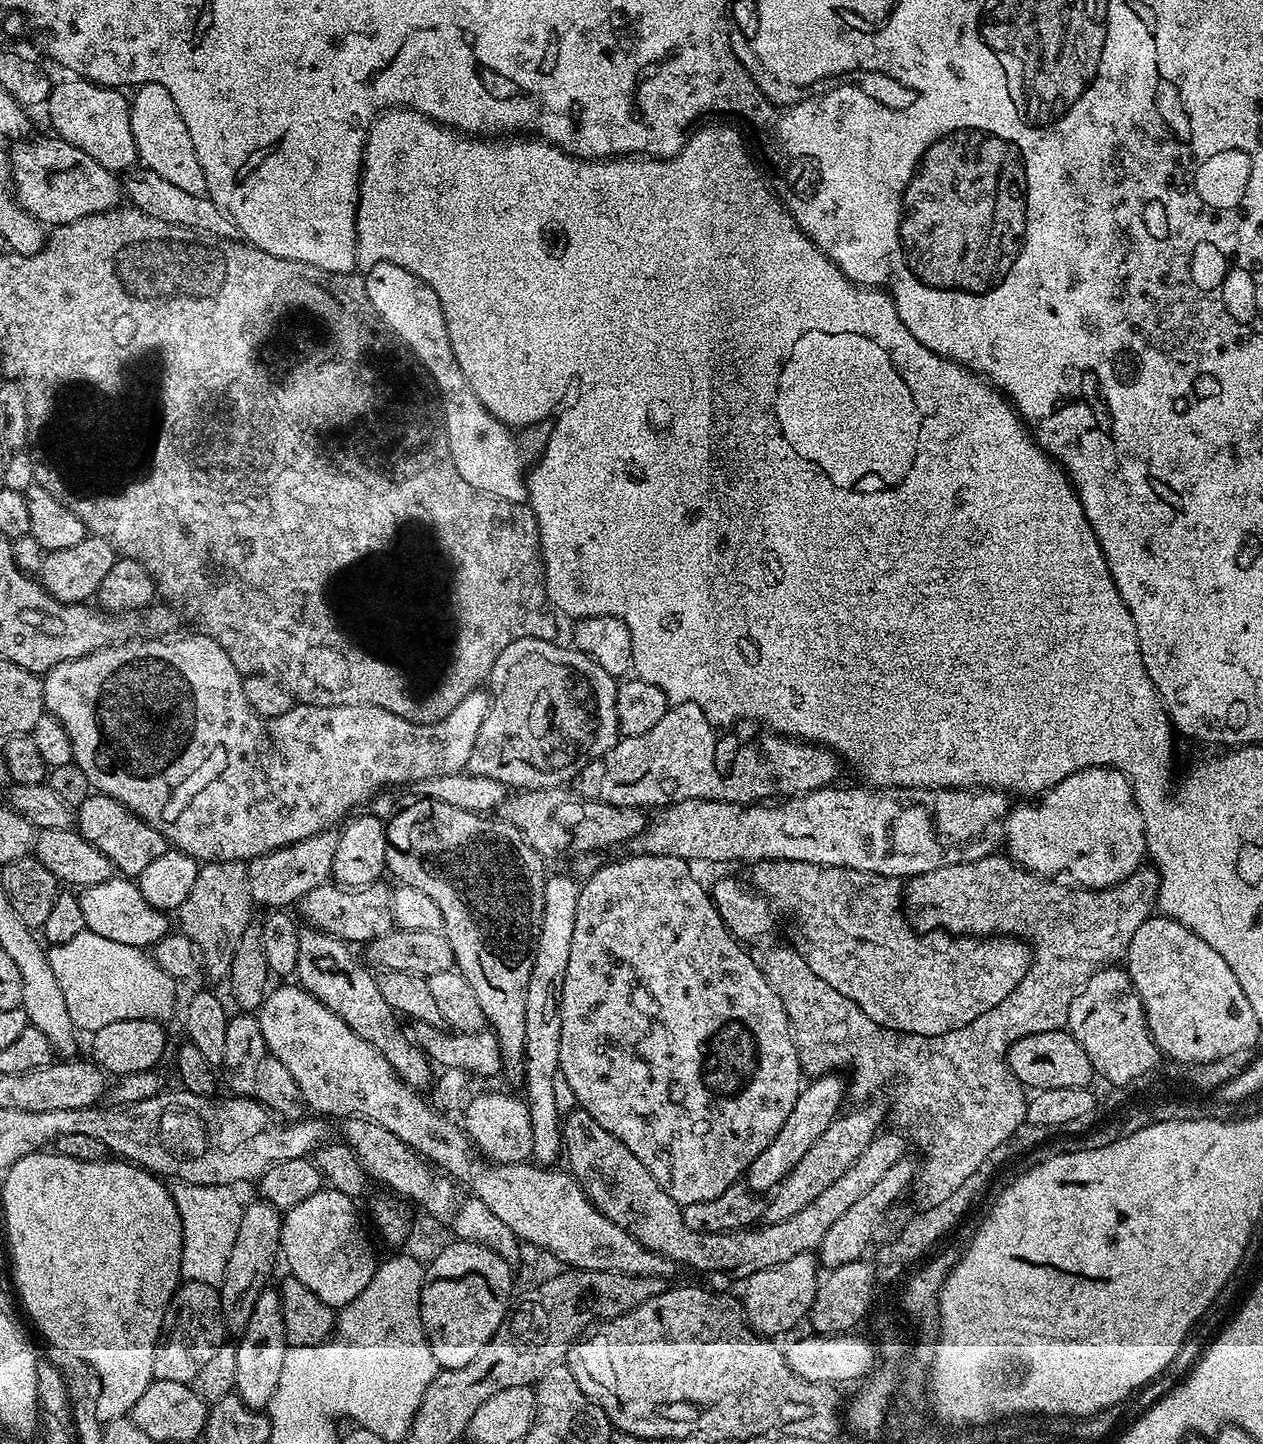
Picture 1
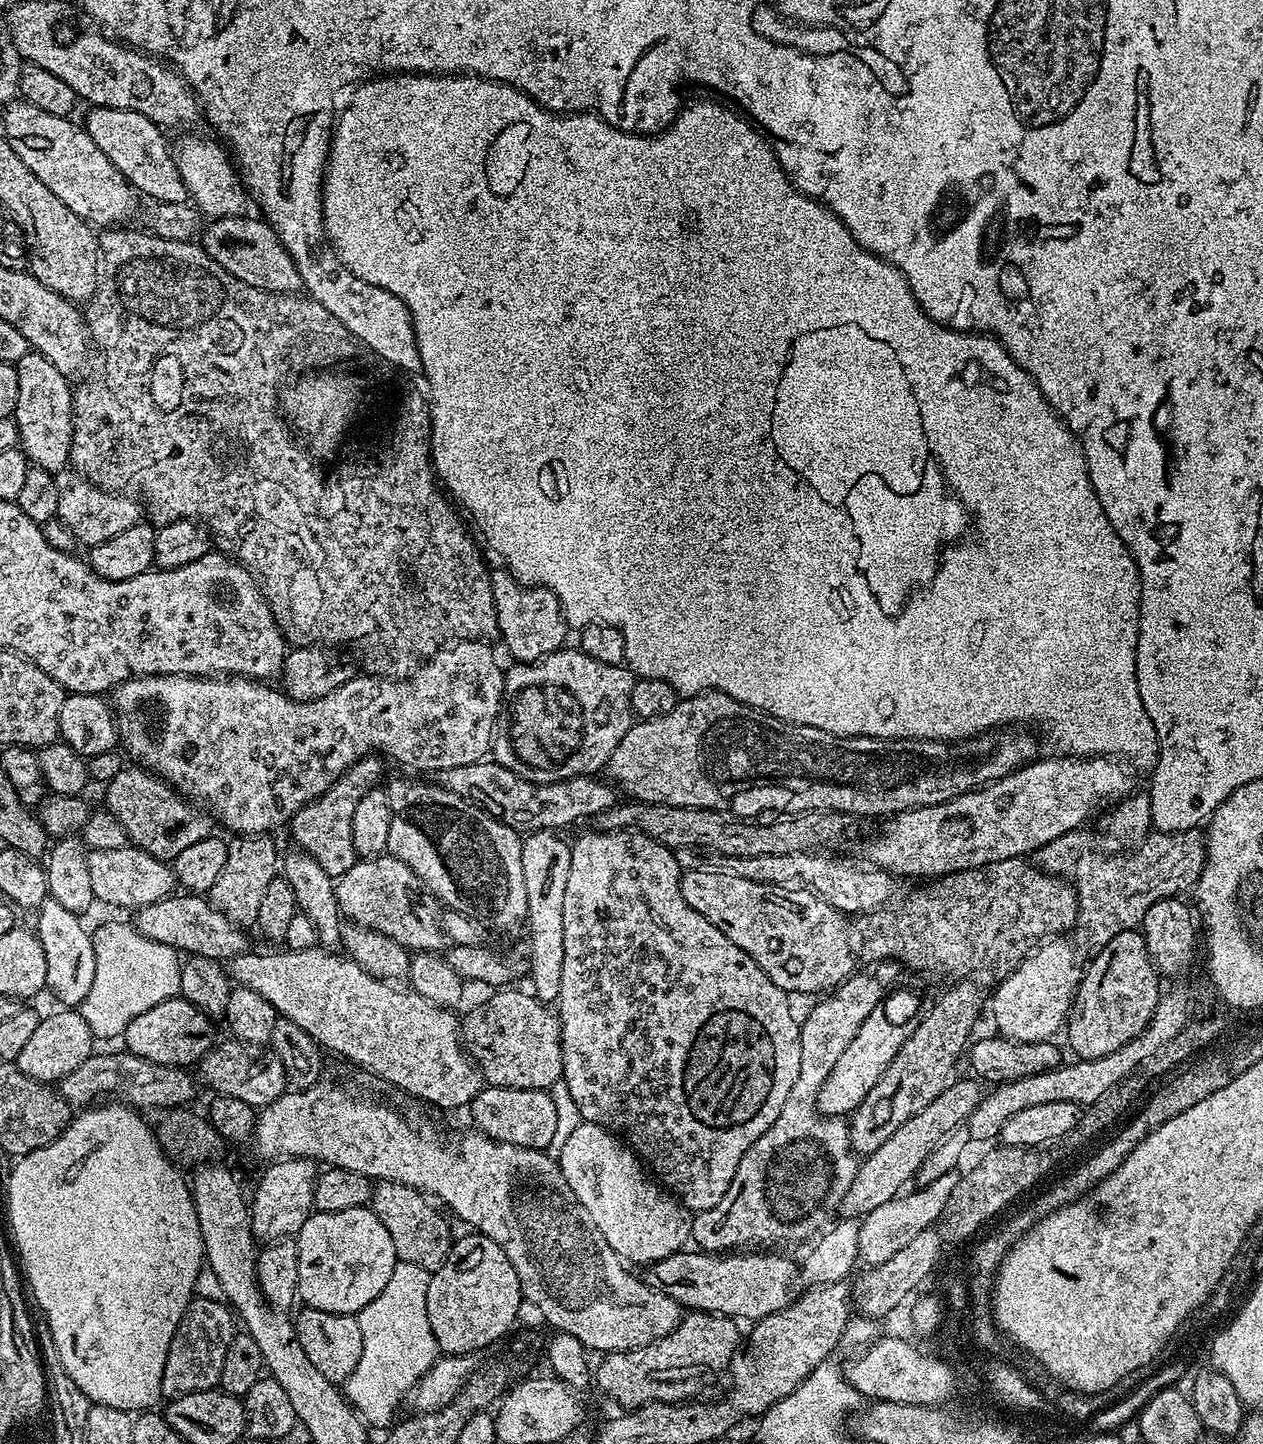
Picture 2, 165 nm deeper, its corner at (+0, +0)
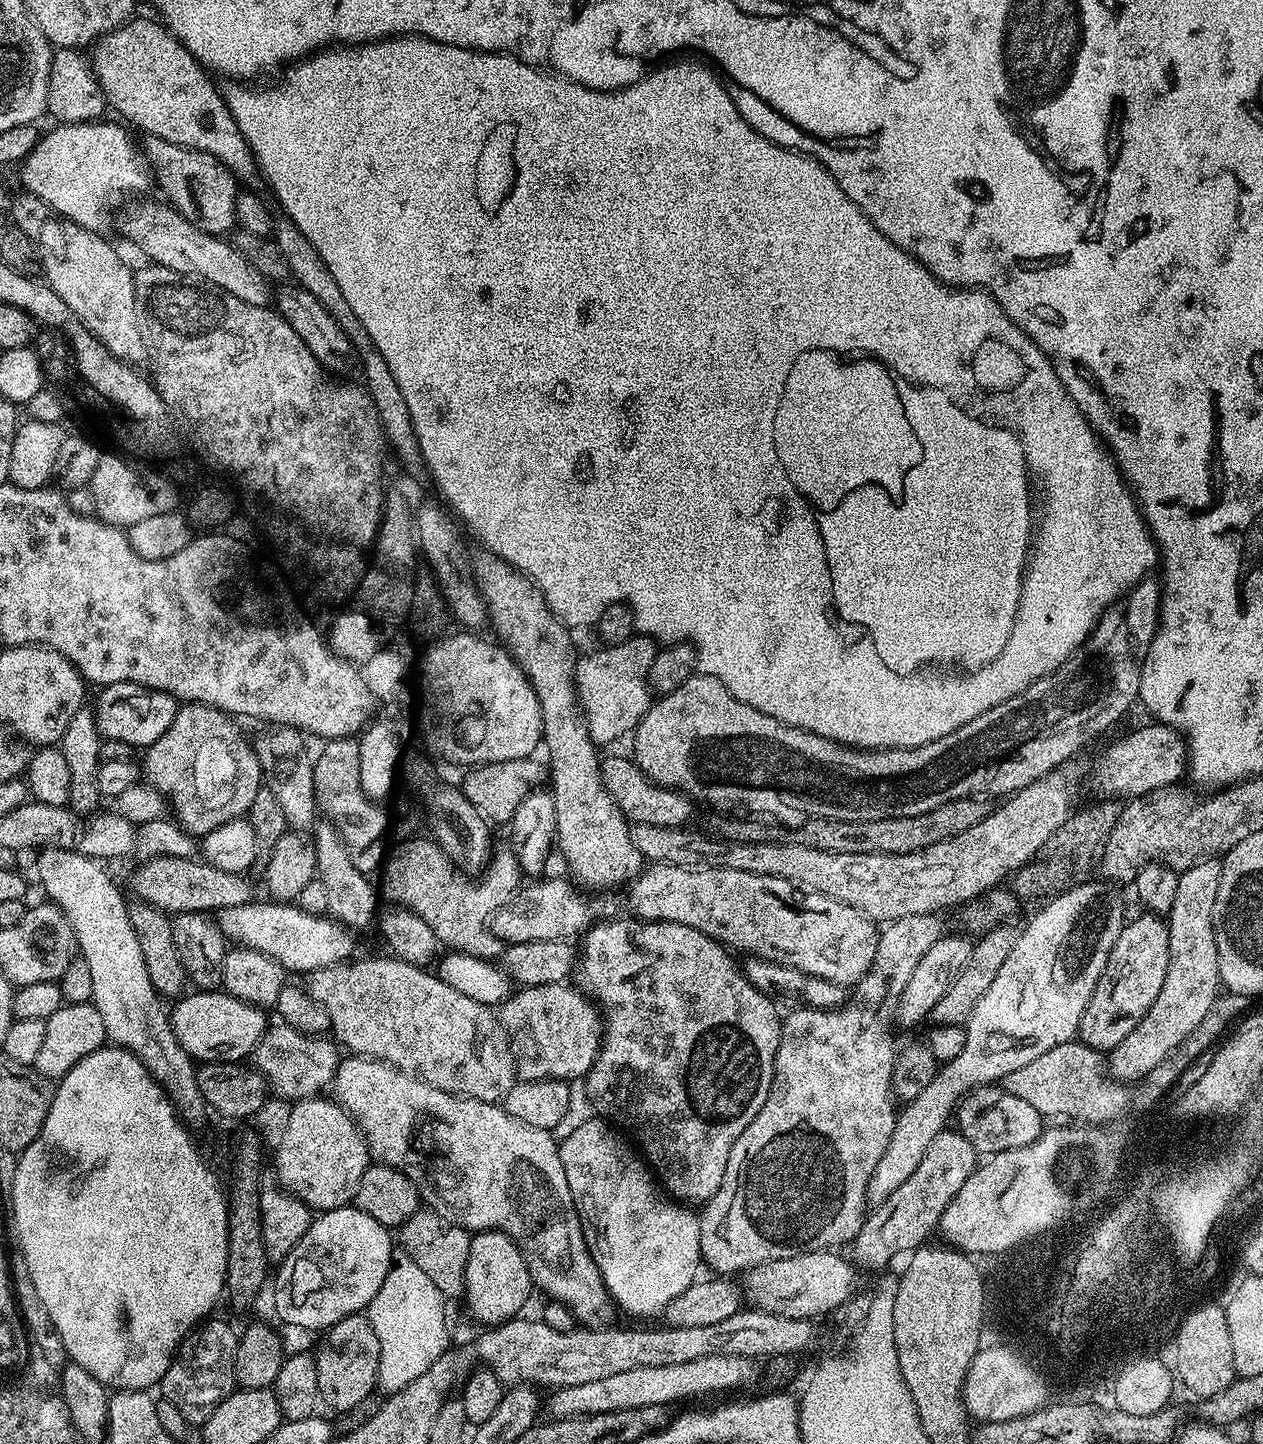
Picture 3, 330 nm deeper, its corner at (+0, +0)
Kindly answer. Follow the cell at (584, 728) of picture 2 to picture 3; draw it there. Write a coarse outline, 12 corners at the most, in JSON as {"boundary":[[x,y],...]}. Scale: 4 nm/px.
{"boundary":[[651,636],[576,662],[596,745],[635,733],[654,696]]}

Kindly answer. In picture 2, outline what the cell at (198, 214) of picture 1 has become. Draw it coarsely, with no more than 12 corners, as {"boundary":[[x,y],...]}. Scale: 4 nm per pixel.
{"boundary":[[209,219],[198,240],[222,270],[263,292],[304,288],[263,219]]}

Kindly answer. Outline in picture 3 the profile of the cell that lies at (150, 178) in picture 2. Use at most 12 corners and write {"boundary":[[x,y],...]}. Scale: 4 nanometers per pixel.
{"boundary":[[145,135],[167,203],[211,236],[236,224],[238,181],[218,158]]}

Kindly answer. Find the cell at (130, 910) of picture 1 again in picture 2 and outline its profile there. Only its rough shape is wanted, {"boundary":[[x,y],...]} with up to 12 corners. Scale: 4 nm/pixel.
{"boundary":[[200,894],[135,909],[146,938],[227,962],[249,933]]}

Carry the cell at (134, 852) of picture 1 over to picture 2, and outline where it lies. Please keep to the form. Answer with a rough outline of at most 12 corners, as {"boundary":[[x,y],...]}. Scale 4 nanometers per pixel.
{"boundary":[[121,766],[103,807],[171,862],[213,817],[146,768]]}

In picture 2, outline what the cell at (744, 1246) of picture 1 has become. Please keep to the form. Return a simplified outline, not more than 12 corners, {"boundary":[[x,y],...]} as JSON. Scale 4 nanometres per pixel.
{"boundary":[[953,1079],[859,1161],[841,1217],[905,1191],[926,1156],[966,1122],[979,1079]]}

